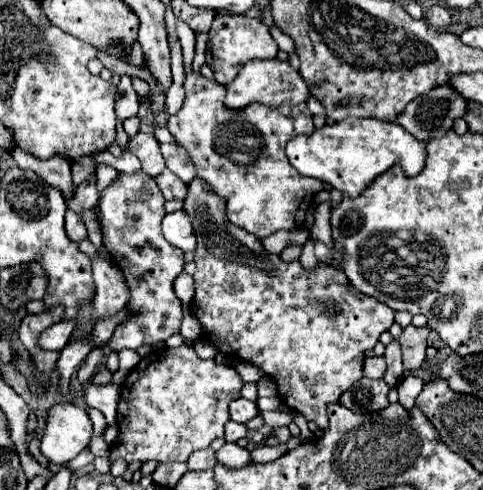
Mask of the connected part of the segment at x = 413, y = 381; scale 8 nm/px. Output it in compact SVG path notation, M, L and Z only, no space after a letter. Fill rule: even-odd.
M414 375L404 377L404 379L396 385L396 391L398 391L398 395L400 395L400 405L412 409L412 407L414 407L414 399L420 395L422 387L424 387L422 379L418 379L418 377L414 377Z

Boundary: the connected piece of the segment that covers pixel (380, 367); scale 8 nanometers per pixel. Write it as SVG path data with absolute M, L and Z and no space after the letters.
M368 357L364 361L364 375L370 379L384 379L386 375L386 363L382 357Z

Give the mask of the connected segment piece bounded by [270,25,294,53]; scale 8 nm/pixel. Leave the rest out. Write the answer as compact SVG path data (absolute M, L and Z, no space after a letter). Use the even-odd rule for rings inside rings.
M276 25L270 27L270 35L272 35L272 39L276 41L278 49L282 49L282 51L286 51L286 53L292 53L292 51L294 51L294 41L292 41L288 35L284 35Z

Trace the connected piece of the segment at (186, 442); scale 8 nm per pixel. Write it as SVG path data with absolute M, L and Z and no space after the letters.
M182 345L176 349L156 351L150 357L144 357L126 377L122 385L122 395L118 403L118 427L120 435L112 443L110 459L126 459L130 461L186 461L190 453L208 447L214 439L224 437L224 425L230 421L228 405L230 401L240 397L244 381L236 373L232 365L216 363L214 359L200 359L192 345Z

